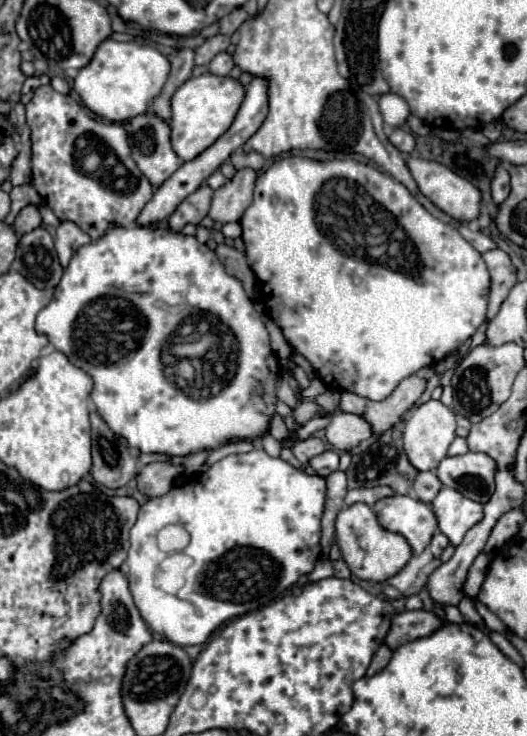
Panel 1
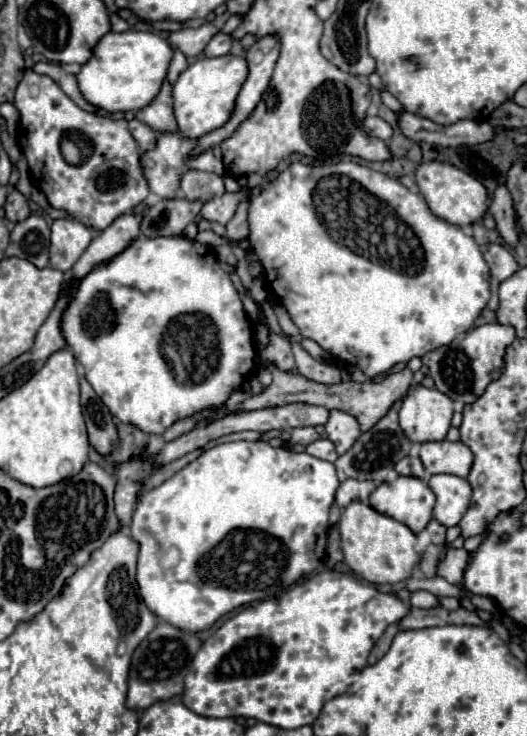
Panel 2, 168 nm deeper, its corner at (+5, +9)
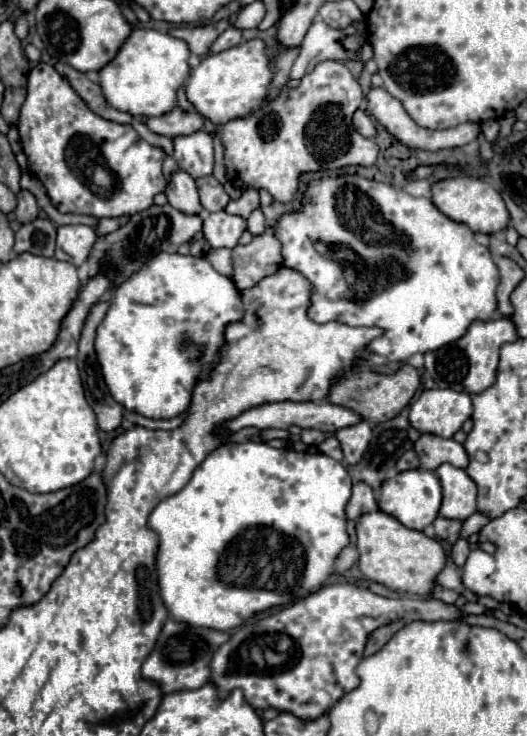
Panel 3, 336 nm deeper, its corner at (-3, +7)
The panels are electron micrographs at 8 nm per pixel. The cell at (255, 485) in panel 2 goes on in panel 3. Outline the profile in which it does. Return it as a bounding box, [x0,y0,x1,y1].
[149,442,351,630]

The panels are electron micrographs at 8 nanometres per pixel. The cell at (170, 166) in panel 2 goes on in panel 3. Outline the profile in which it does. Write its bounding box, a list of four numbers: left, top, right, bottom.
[165,172,203,214]

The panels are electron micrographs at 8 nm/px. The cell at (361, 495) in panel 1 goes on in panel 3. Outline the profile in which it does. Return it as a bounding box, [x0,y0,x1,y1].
[347,484,377,520]

